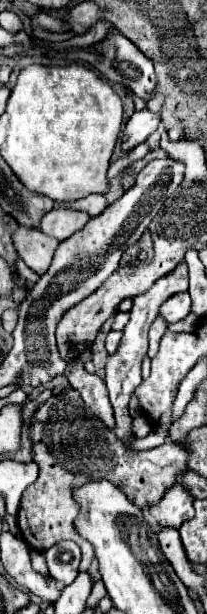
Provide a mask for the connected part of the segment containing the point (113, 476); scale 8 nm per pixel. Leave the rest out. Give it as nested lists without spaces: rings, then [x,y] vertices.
[[[62,391],[50,397],[32,419],[32,451],[34,461],[40,465],[38,479],[24,491],[18,511],[18,527],[26,543],[34,549],[48,549],[62,539],[72,539],[80,545],[82,558],[80,572],[88,571],[94,559],[94,547],[78,535],[74,519],[78,517],[78,503],[74,501],[74,489],[90,481],[106,479],[120,487],[128,501],[144,509],[152,507],[162,495],[178,483],[188,469],[190,449],[180,443],[166,441],[160,447],[148,451],[130,451],[110,429],[104,427],[82,403],[78,391]]]

